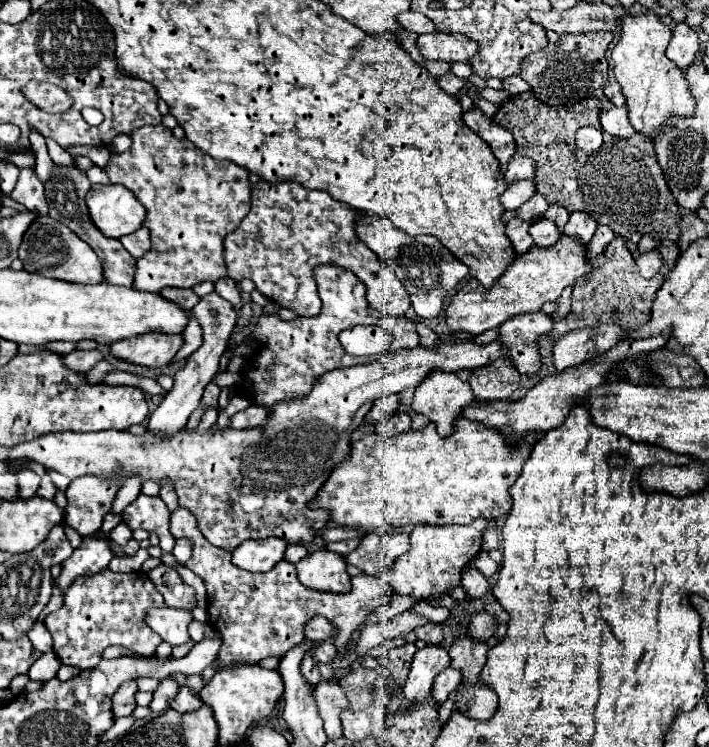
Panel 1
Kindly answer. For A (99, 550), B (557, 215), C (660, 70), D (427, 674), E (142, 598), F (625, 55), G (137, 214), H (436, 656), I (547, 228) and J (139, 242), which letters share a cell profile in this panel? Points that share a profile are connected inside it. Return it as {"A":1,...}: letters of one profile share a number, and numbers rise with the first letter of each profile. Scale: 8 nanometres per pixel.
{"A":1,"B":2,"C":3,"D":4,"E":5,"F":3,"G":6,"H":4,"I":7,"J":8}

